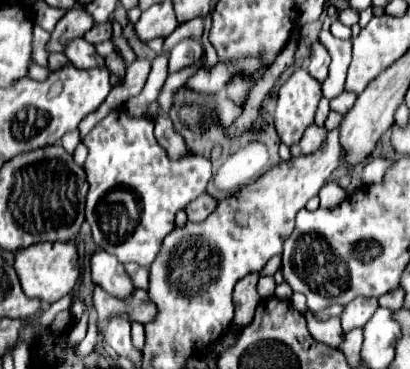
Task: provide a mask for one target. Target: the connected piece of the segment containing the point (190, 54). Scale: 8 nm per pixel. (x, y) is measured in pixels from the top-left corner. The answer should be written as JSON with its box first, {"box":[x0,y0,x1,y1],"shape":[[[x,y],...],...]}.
{"box":[168,39,202,73],"shape":[[[186,39],[182,43],[178,43],[172,53],[170,53],[170,59],[168,59],[168,73],[176,73],[180,69],[186,69],[190,65],[194,65],[202,55],[202,45],[192,41],[192,39]]]}

